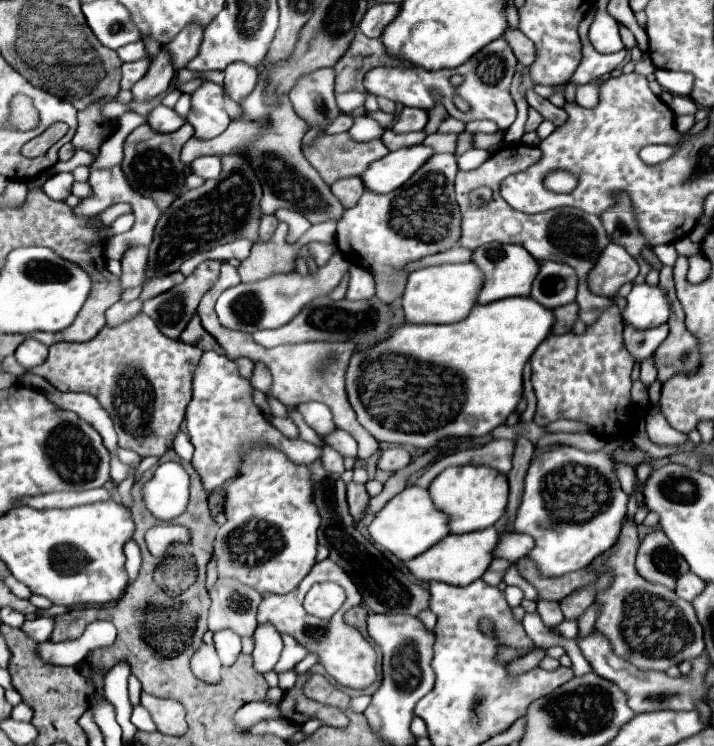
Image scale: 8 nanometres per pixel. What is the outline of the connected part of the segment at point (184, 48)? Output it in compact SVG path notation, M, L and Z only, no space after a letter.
M187 24L173 42L169 42L169 52L173 54L173 66L175 70L183 68L183 64L187 64L187 60L195 58L199 54L199 46L203 42L203 26L201 24Z

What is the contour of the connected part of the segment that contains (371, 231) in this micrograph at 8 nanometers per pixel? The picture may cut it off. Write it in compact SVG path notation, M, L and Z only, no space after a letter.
M435 154L427 164L415 172L407 184L389 194L375 194L365 190L359 202L349 208L337 222L339 252L357 266L371 272L375 290L387 304L403 296L407 284L405 266L423 256L451 250L461 238L461 212L455 200L455 176L459 166L453 154Z

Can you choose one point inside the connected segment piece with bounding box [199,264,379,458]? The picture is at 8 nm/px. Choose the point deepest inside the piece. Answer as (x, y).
(307, 372)

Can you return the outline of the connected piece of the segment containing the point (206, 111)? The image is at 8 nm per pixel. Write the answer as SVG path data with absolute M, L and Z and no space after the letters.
M209 80L203 82L199 90L191 96L191 112L187 122L195 130L195 138L207 140L215 138L229 126L229 116L225 112L225 92L223 86Z

